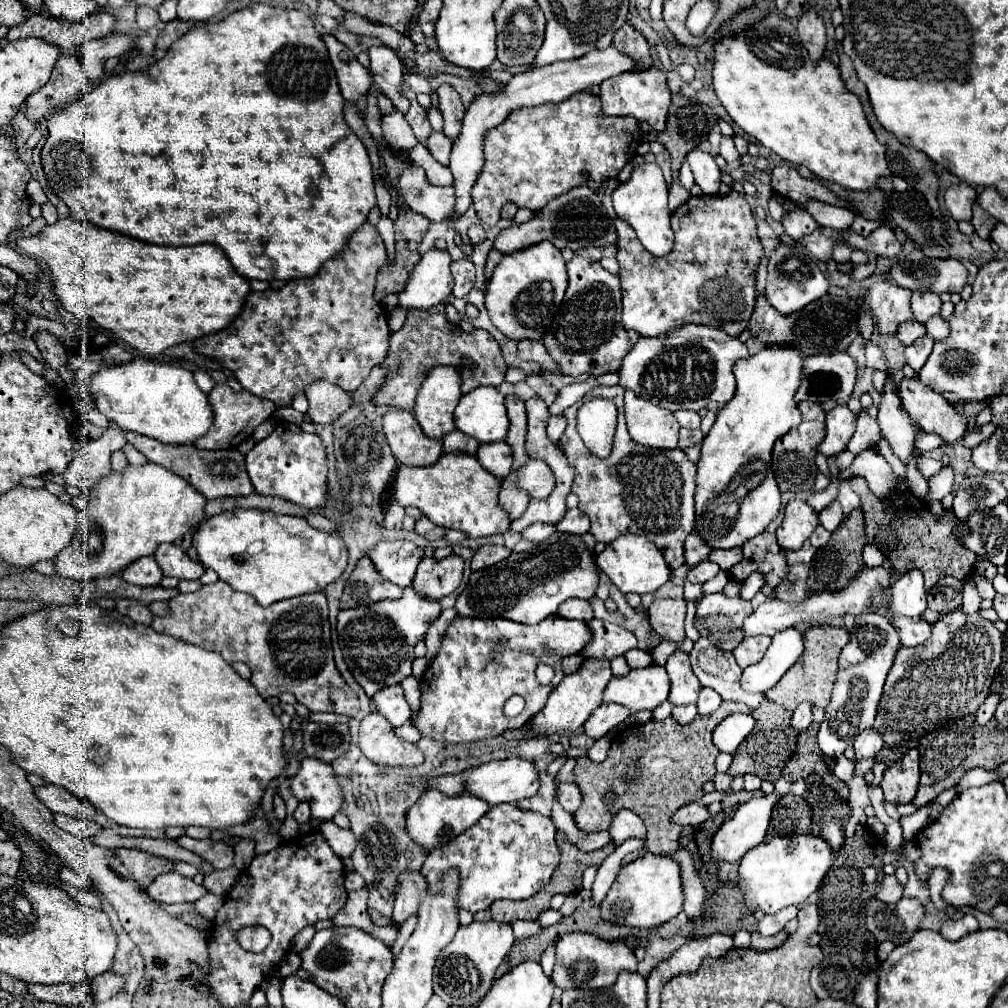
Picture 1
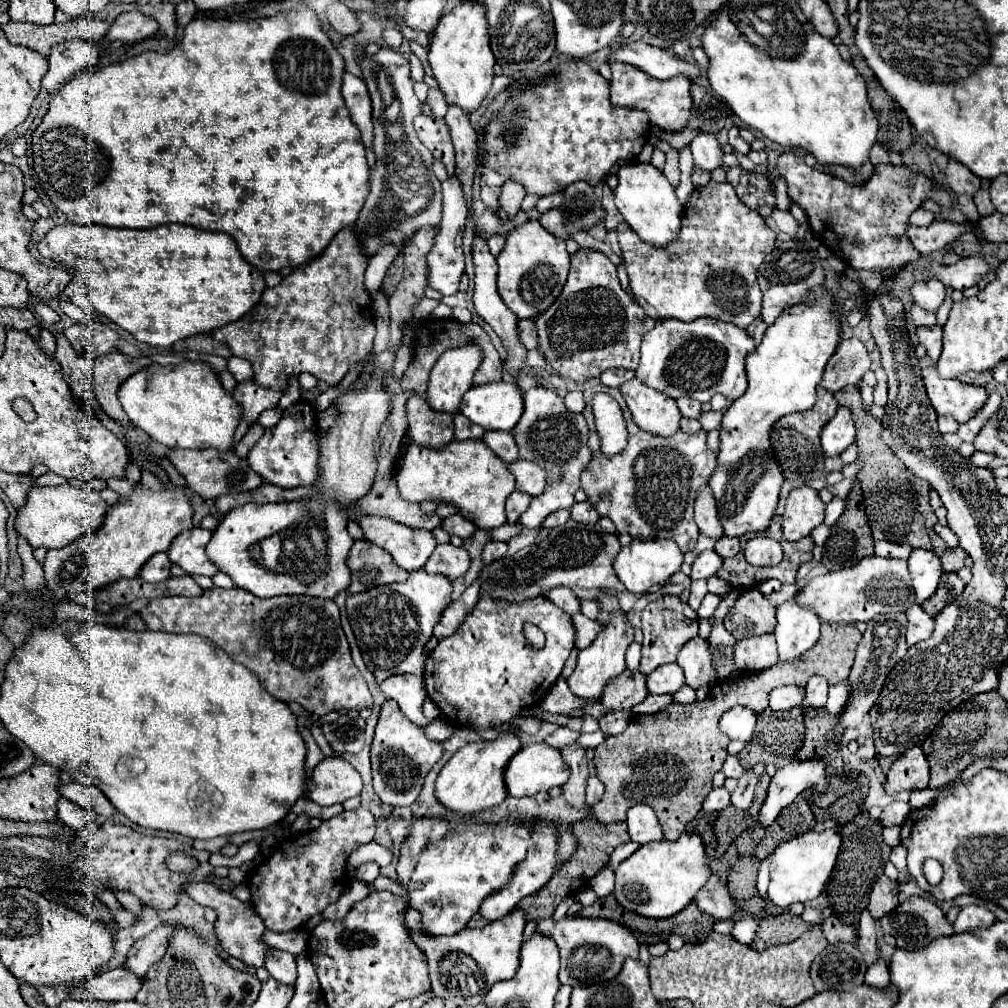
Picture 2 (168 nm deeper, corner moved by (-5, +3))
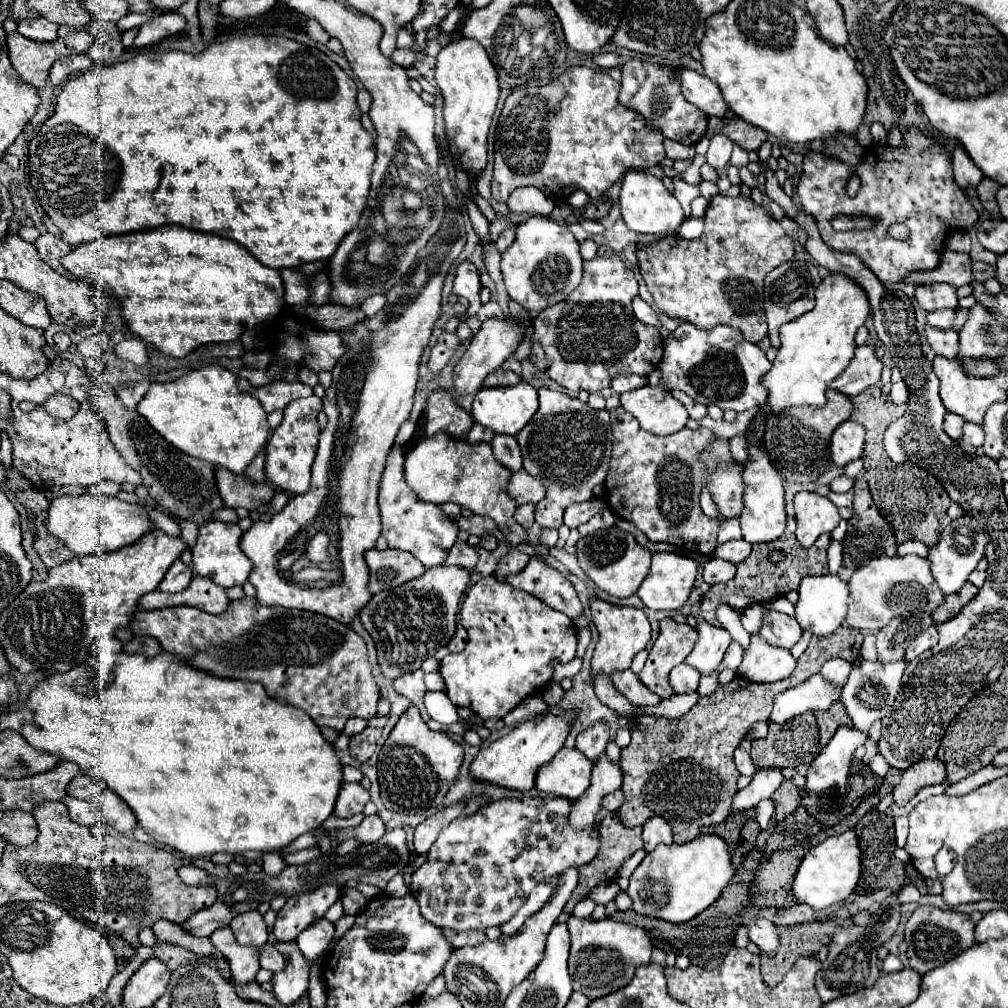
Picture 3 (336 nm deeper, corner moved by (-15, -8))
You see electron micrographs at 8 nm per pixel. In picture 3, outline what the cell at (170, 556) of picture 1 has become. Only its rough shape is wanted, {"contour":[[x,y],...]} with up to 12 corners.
{"contour":[[239,525],[199,527],[193,571],[221,587],[253,569],[239,549]]}

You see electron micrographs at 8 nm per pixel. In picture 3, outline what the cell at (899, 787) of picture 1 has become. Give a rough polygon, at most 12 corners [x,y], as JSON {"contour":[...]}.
{"contour":[[923,759],[903,771],[893,789],[905,805],[919,789],[945,781],[939,759]]}

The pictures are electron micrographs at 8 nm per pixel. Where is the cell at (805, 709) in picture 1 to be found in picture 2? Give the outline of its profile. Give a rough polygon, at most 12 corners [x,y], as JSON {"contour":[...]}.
{"contour":[[809,678],[803,708],[823,708],[827,702],[827,680]]}

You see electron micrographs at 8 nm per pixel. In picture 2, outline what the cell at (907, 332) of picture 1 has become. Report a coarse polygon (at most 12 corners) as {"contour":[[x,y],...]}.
{"contour":[[919,306],[911,308],[913,324],[931,328],[935,324],[935,314],[925,312]]}

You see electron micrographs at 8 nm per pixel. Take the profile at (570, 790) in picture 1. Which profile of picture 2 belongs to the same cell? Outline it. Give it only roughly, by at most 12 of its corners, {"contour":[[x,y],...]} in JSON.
{"contour":[[597,776],[587,780],[587,804],[593,806],[603,796],[601,780]]}

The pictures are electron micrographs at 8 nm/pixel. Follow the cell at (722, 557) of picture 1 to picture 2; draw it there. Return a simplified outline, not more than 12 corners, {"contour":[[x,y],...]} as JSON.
{"contour":[[723,536],[715,544],[721,558],[733,558],[739,552],[737,538]]}

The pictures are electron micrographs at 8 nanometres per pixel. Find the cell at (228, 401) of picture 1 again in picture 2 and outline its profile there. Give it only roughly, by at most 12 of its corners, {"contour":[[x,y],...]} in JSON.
{"contour":[[253,380],[237,384],[233,400],[243,408],[233,442],[245,436],[263,410],[275,408],[281,390]]}

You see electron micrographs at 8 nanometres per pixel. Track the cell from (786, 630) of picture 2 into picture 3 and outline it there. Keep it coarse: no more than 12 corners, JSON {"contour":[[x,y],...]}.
{"contour":[[839,575],[805,577],[799,625],[819,637],[845,621],[849,585]]}

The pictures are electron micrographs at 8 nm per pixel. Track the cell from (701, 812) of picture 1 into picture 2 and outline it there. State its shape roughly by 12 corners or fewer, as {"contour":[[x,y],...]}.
{"contour":[[723,786],[713,788],[703,802],[703,812],[719,812],[731,804]]}

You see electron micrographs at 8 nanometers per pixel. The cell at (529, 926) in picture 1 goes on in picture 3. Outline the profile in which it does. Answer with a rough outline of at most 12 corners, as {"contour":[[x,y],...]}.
{"contour":[[567,921],[573,991],[591,1001],[651,961],[643,927]]}

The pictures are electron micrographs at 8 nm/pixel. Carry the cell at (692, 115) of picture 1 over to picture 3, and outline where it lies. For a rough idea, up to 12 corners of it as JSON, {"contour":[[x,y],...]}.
{"contour":[[709,117],[707,137],[729,135],[745,151],[767,141],[763,129]]}

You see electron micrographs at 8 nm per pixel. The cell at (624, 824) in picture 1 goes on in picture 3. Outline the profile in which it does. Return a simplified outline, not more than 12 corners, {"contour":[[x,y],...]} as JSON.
{"contour":[[663,817],[643,825],[645,851],[659,843],[671,845],[673,833]]}

